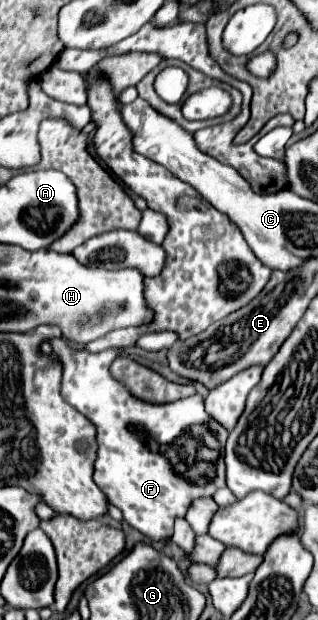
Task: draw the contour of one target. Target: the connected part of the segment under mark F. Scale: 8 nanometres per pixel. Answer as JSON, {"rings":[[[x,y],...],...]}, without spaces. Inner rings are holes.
{"rings":[[[50,338],[54,354],[58,354],[64,366],[62,396],[78,412],[82,412],[98,428],[98,460],[94,464],[94,482],[106,494],[108,502],[122,510],[124,520],[140,530],[144,536],[156,542],[168,542],[174,534],[174,520],[186,516],[192,500],[202,496],[214,496],[218,488],[226,486],[226,465],[224,446],[228,432],[212,422],[204,410],[204,400],[200,394],[190,398],[170,402],[164,406],[144,404],[128,394],[128,390],[110,378],[110,362],[120,356],[120,348],[108,348],[98,354],[84,350],[72,350],[62,338]],[[194,424],[206,424],[214,428],[218,442],[222,446],[216,463],[214,480],[202,486],[192,486],[188,480],[174,472],[172,464],[162,456],[162,448],[172,444],[186,428]]]}

